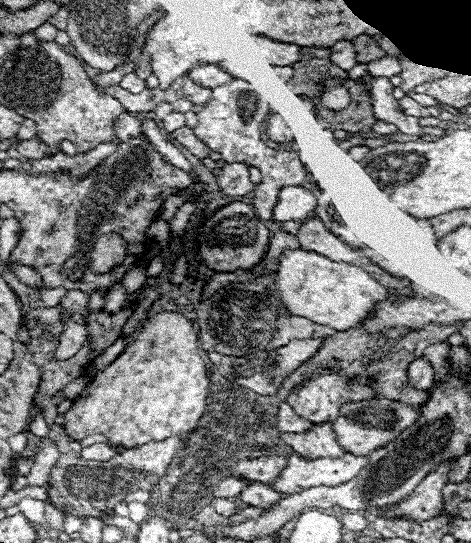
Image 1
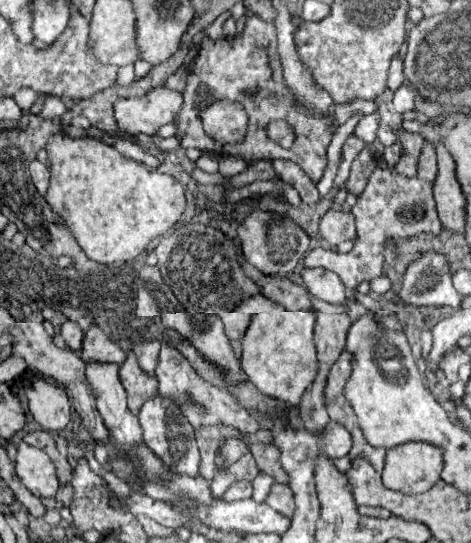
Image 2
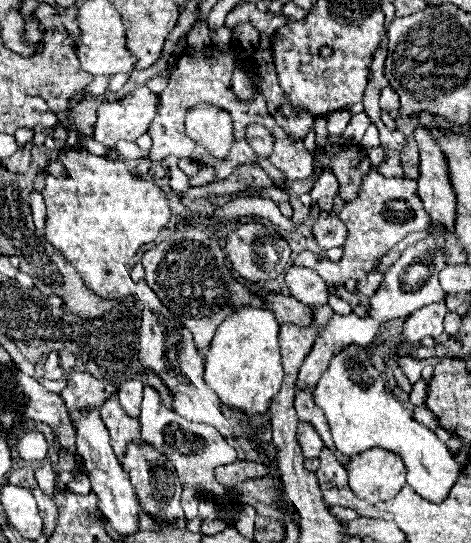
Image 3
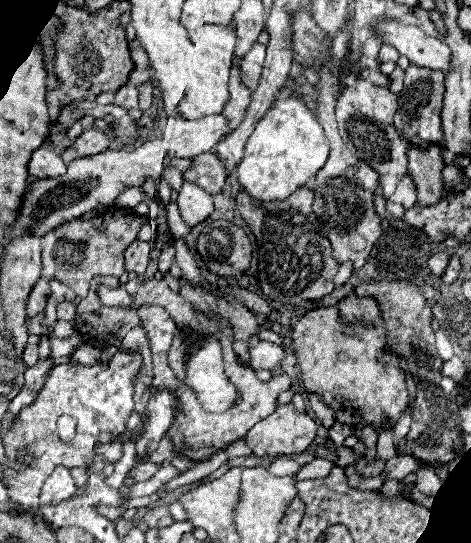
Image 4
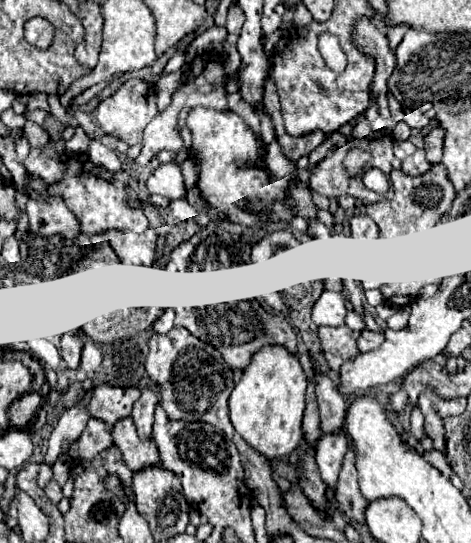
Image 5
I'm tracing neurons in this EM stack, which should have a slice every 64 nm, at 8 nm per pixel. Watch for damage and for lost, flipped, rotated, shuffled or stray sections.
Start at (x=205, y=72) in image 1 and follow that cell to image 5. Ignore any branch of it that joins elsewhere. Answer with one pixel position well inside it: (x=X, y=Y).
(x=434, y=141)

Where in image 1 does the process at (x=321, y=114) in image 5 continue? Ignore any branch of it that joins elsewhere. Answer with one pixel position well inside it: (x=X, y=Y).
(x=44, y=81)

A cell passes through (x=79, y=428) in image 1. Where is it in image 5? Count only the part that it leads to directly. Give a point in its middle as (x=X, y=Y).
(x=99, y=198)

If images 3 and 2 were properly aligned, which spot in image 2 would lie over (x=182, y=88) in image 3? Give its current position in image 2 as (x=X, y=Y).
(x=199, y=81)

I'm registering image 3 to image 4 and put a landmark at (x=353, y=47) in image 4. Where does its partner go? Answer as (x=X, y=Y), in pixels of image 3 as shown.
(x=242, y=517)

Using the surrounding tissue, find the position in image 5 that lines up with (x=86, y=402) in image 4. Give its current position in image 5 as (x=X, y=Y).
(x=324, y=86)

